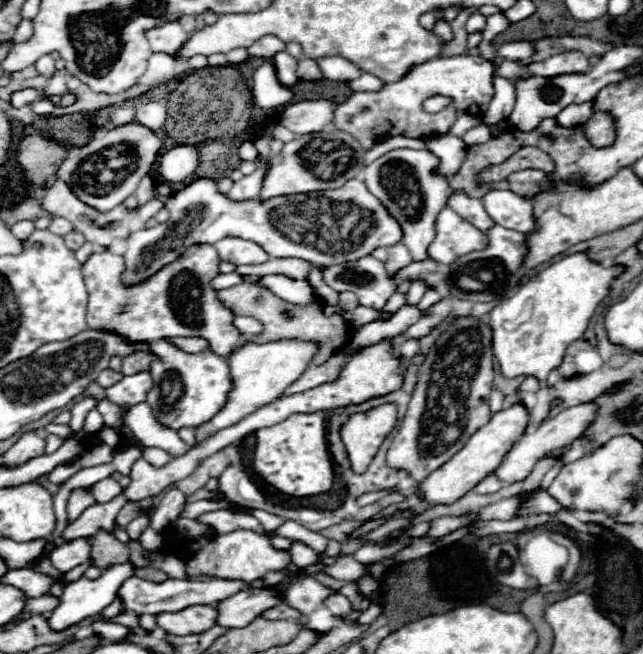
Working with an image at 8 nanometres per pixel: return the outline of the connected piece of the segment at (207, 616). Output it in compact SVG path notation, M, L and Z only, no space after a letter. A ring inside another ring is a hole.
M194 605L176 613L160 613L156 619L158 619L158 627L162 627L166 633L196 635L216 625L216 609Z

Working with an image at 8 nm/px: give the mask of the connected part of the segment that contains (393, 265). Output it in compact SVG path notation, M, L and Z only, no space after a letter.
M396 243L396 245L392 245L392 247L388 249L386 269L388 269L388 273L394 273L394 271L398 271L400 267L408 265L410 261L412 261L412 257L410 257L408 249L406 249L402 243Z

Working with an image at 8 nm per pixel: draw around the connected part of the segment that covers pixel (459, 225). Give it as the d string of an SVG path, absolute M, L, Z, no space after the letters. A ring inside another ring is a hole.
M444 207L436 219L436 237L428 247L430 259L452 265L460 255L488 247L488 235L460 219L452 207Z

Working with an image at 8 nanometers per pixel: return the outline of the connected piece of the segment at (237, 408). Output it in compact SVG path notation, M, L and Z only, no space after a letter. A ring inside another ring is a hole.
M280 339L280 341L272 341L272 343L246 343L246 345L238 347L228 357L230 375L234 381L234 389L228 395L228 403L218 415L214 415L204 425L196 427L196 431L194 431L196 439L198 441L208 439L216 431L236 425L246 415L276 401L282 395L282 391L304 373L304 369L308 367L308 363L316 355L316 351L318 351L316 343L300 343L298 339Z

